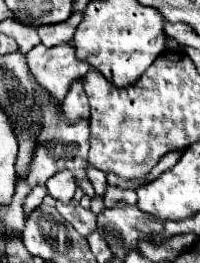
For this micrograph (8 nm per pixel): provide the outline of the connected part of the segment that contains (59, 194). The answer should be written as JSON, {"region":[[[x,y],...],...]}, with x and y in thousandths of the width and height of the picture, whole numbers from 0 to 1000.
{"region":[[[305,650],[235,688],[235,719],[255,749],[345,772],[385,726],[385,681],[365,681],[355,650]]]}

